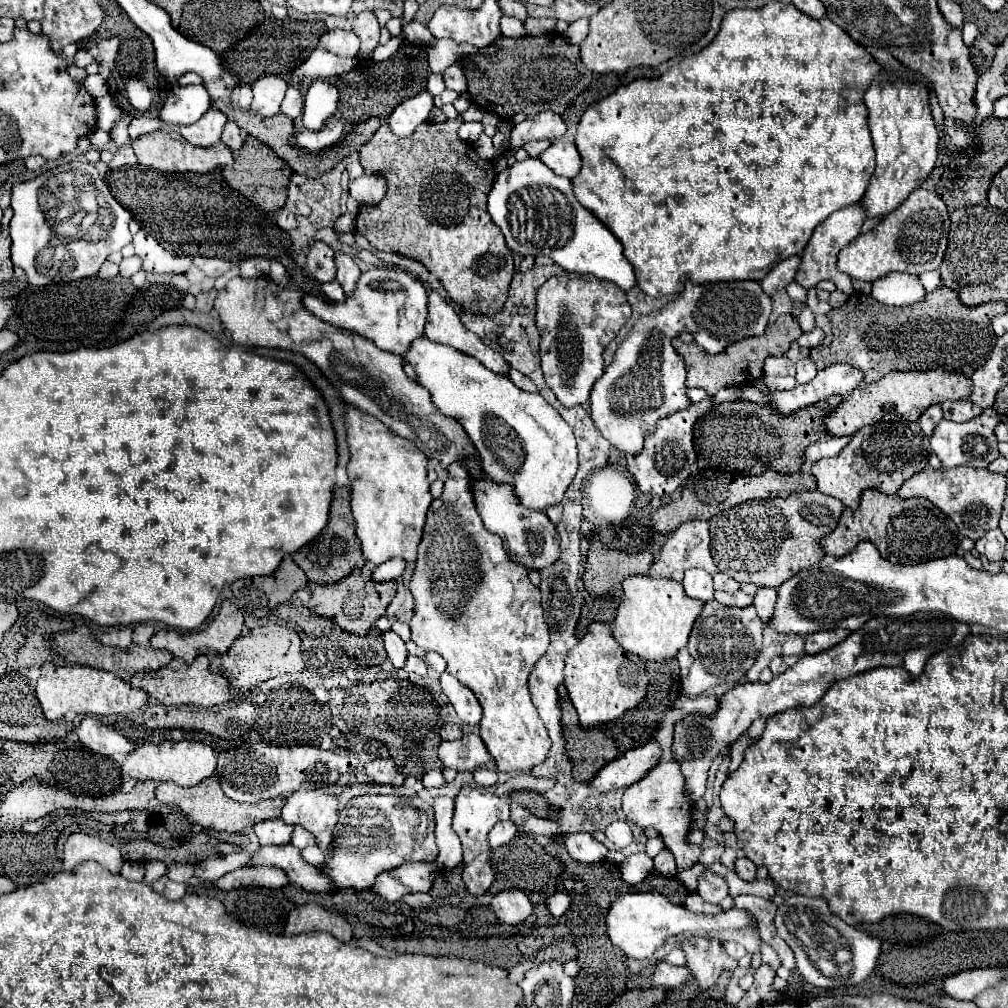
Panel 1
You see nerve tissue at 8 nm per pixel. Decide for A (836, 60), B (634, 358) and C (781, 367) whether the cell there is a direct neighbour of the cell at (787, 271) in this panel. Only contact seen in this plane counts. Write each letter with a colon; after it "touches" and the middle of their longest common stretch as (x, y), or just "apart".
A: touches (779, 262)
B: touches (764, 290)
C: apart

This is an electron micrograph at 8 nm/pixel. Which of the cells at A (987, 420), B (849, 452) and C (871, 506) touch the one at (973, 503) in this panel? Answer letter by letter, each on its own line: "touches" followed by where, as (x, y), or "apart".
A: touches (964, 465)
B: touches (909, 478)
C: touches (919, 496)

